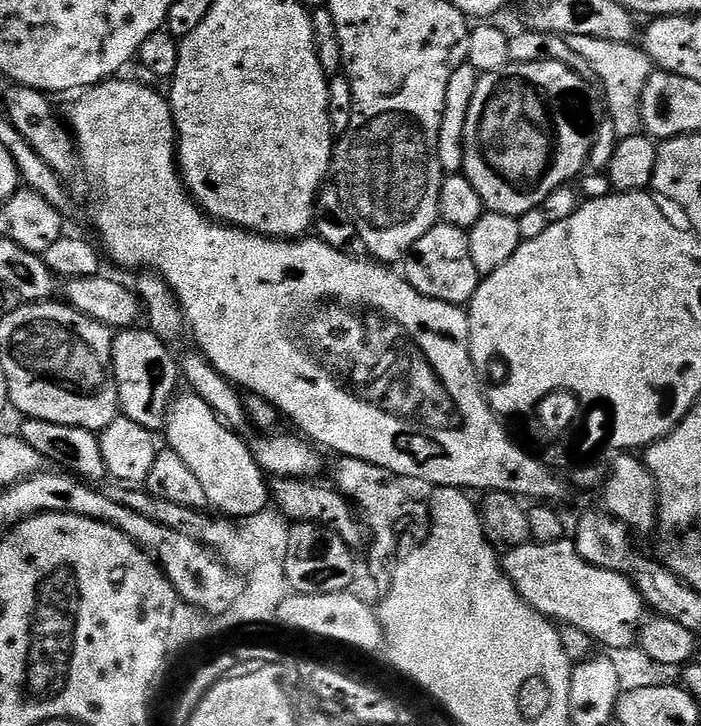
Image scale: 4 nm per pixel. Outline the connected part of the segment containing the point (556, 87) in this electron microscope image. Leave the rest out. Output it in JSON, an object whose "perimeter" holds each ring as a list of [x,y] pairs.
{"perimeter":[[[543,60],[542,62],[530,62],[529,64],[508,63],[502,70],[483,73],[474,90],[474,102],[470,102],[470,114],[466,114],[466,130],[464,131],[464,167],[462,175],[478,190],[478,198],[482,198],[485,209],[489,212],[506,214],[507,216],[521,216],[526,214],[526,210],[534,210],[541,207],[546,202],[550,194],[560,187],[572,182],[572,179],[579,177],[585,171],[594,129],[598,124],[598,115],[592,109],[593,89],[574,70],[562,66],[553,60]]]}

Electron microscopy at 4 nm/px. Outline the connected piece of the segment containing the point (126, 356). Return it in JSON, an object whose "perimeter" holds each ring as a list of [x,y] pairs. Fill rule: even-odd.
{"perimeter":[[[147,327],[126,328],[115,333],[112,341],[112,365],[118,386],[120,411],[138,426],[153,430],[163,429],[168,422],[168,413],[177,395],[176,379],[182,376],[178,360],[172,357],[173,349],[163,344]]]}

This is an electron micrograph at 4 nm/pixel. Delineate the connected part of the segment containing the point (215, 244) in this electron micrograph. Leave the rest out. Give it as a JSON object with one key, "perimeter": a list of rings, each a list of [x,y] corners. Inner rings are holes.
{"perimeter":[[[109,78],[103,84],[77,95],[77,100],[69,106],[68,116],[66,115],[67,127],[78,149],[78,160],[80,156],[89,178],[96,183],[96,205],[92,208],[92,224],[100,235],[99,243],[107,259],[109,256],[120,268],[151,270],[169,284],[184,313],[184,323],[190,329],[190,336],[192,334],[196,339],[195,347],[212,363],[214,370],[221,372],[237,389],[268,400],[281,417],[289,416],[309,441],[315,442],[321,449],[329,448],[340,456],[353,456],[368,464],[390,470],[395,476],[407,478],[409,481],[425,480],[426,483],[432,484],[431,486],[509,492],[510,495],[521,498],[529,496],[532,502],[556,502],[552,500],[563,498],[564,484],[556,477],[559,475],[553,469],[545,468],[535,455],[527,456],[515,444],[515,439],[508,440],[509,429],[501,423],[497,413],[493,412],[488,404],[484,389],[480,387],[480,379],[476,376],[476,368],[472,364],[468,345],[468,314],[461,305],[431,300],[429,296],[423,296],[421,292],[414,290],[414,286],[410,286],[410,282],[404,279],[399,271],[391,272],[388,269],[391,267],[372,258],[347,256],[344,252],[334,250],[334,246],[326,246],[326,242],[319,238],[282,240],[214,222],[189,196],[188,189],[184,186],[178,167],[172,105],[168,103],[167,95],[163,91],[155,92],[155,87],[139,84],[135,78],[120,79],[124,78]]]}

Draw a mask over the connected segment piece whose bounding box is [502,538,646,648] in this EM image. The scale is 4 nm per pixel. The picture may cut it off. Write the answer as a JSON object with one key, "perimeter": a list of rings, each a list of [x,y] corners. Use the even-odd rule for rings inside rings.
{"perimeter":[[[565,538],[553,544],[519,544],[516,548],[507,549],[502,567],[506,579],[516,587],[516,593],[535,612],[541,612],[557,625],[578,626],[578,630],[590,634],[590,638],[597,645],[605,644],[608,648],[628,648],[631,644],[633,647],[637,643],[638,625],[646,612],[646,605],[640,592],[624,572],[611,572],[583,560],[576,553],[575,543],[571,539]]]}

